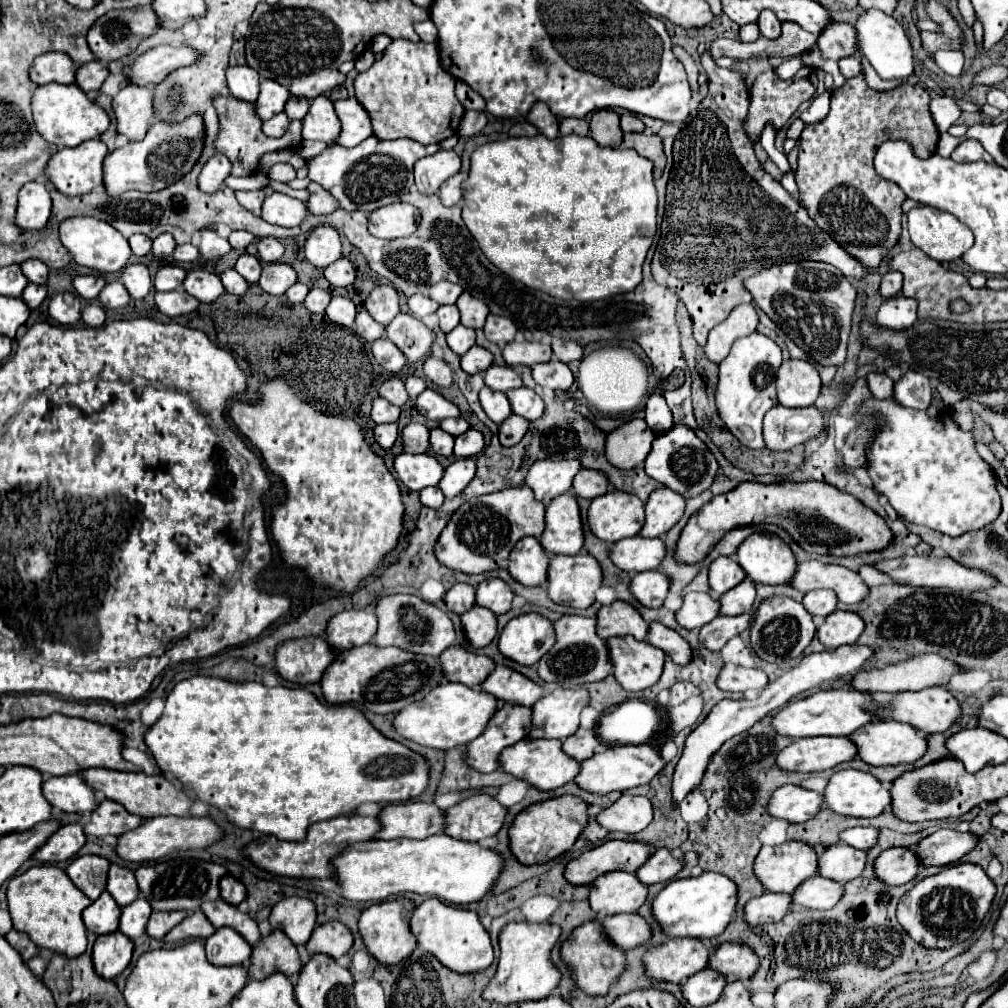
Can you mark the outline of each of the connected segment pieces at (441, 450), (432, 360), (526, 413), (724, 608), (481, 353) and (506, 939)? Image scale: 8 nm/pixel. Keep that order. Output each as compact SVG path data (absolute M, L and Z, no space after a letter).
M433 428L429 442L431 442L431 450L435 454L441 454L441 456L451 456L453 454L453 442L455 442L455 438L449 436L445 430Z
M429 356L429 358L425 360L423 370L425 370L425 376L427 376L433 384L437 384L437 386L451 386L451 382L453 382L453 372L451 372L449 364L447 364L443 358Z
M521 386L521 388L509 390L507 398L511 402L513 414L519 414L519 416L527 418L529 422L541 418L541 414L543 414L543 400L541 400L541 396L535 390L531 390L527 386Z
M745 578L741 584L725 592L719 602L721 602L721 612L727 616L737 616L741 612L749 612L755 602L755 582Z
M473 346L467 354L461 356L461 368L467 372L467 374L477 374L477 372L483 372L491 366L493 362L493 354L481 346Z
M549 922L507 924L499 936L499 946L501 946L499 966L497 966L493 980L485 988L485 998L491 1002L499 1002L499 1004L547 998L561 980L561 970L551 962L551 950L557 944L559 936L561 936L561 928Z

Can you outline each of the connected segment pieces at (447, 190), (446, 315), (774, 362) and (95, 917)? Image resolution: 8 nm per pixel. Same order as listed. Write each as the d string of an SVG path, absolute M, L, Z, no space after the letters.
M457 172L455 176L451 176L439 190L439 198L445 206L453 206L453 204L459 204L461 198L463 198L463 190L461 190L461 184L463 180L467 178L467 172Z
M439 306L437 316L439 316L439 328L441 328L445 334L449 334L455 326L459 326L457 306Z
M753 332L737 340L729 356L719 364L717 384L717 410L723 424L749 448L763 448L763 416L769 408L777 406L775 378L781 366L781 348L765 334Z
M103 892L95 902L91 902L91 906L85 908L83 922L87 930L99 936L99 934L115 932L119 928L119 916L121 916L119 904L113 900L109 892Z

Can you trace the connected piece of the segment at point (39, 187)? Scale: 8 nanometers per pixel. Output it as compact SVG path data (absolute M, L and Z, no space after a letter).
M33 180L19 190L17 226L21 230L39 230L51 214L51 196L45 182Z

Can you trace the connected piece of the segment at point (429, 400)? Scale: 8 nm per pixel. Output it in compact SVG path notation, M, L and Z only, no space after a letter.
M423 390L417 396L417 410L427 416L429 420L443 420L449 416L461 416L461 410L449 402L445 396L441 396L437 390Z

